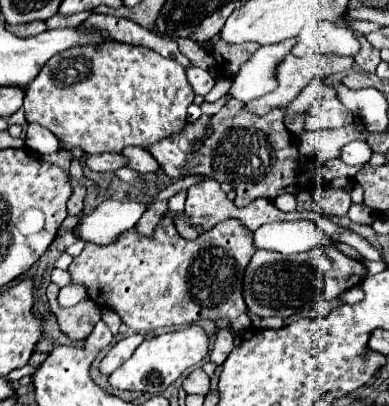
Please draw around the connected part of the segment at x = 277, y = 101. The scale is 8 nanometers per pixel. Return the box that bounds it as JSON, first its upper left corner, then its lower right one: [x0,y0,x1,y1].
[244,54,354,116]

